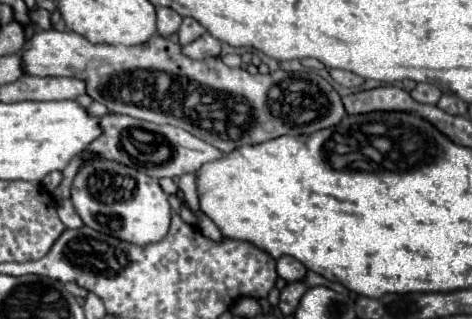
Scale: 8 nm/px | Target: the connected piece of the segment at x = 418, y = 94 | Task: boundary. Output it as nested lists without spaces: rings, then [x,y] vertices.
[[[419,83],[413,91],[411,91],[413,99],[419,101],[419,103],[429,103],[429,105],[435,105],[439,99],[441,99],[441,91],[435,87],[435,85],[429,85],[429,83]]]

